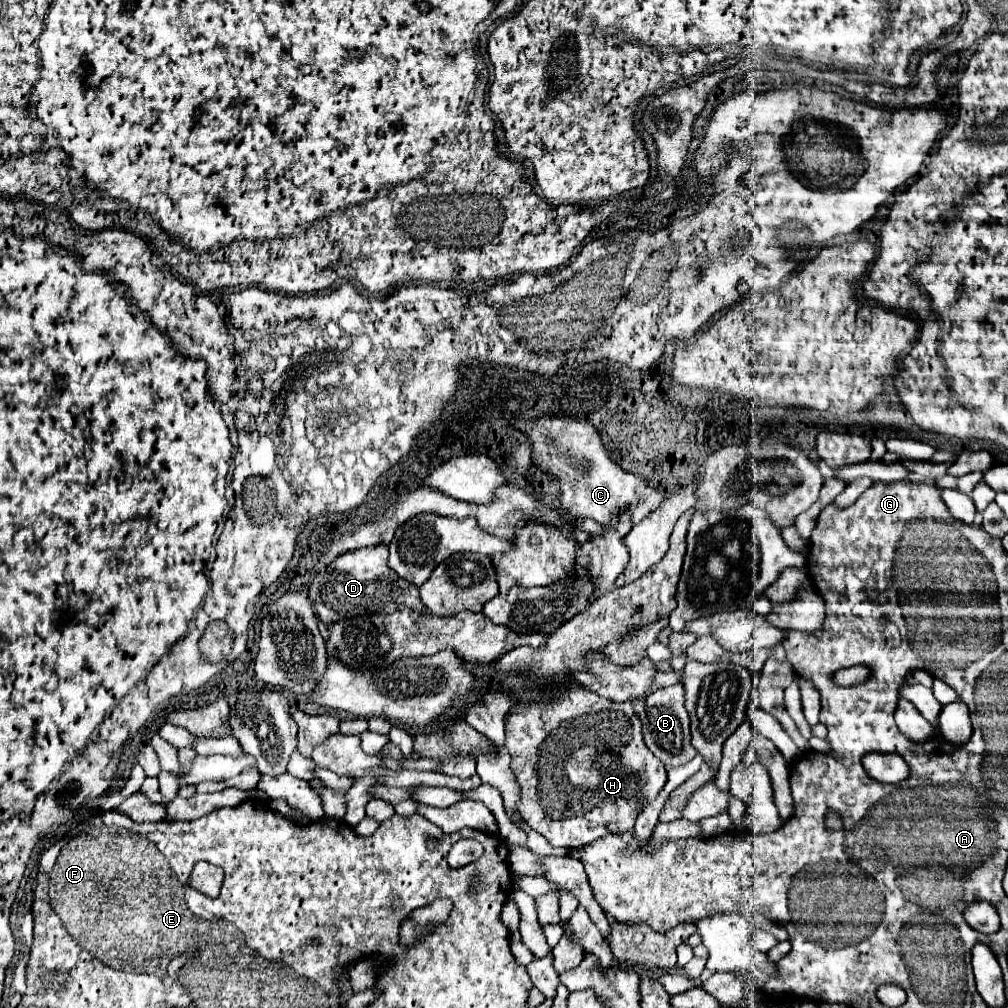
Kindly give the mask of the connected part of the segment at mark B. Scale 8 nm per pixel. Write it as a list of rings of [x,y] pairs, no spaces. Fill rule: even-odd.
[[[674,684],[668,688],[658,688],[646,698],[644,712],[640,712],[640,722],[642,722],[642,734],[644,742],[650,748],[650,752],[662,760],[666,766],[680,766],[690,762],[696,756],[696,748],[692,746],[692,736],[690,736],[690,718],[686,712],[686,696],[684,696],[684,686]]]

